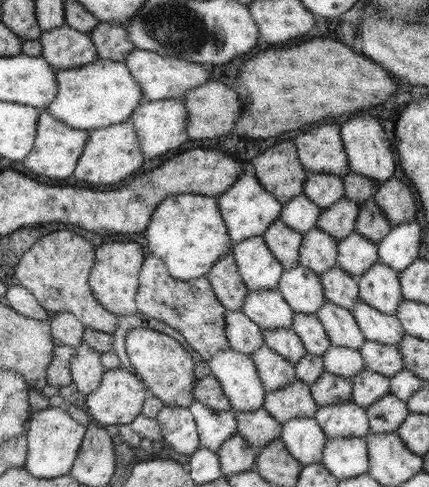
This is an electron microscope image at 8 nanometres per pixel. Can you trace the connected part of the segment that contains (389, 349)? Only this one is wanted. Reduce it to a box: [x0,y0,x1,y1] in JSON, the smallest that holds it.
[360,340,405,378]

